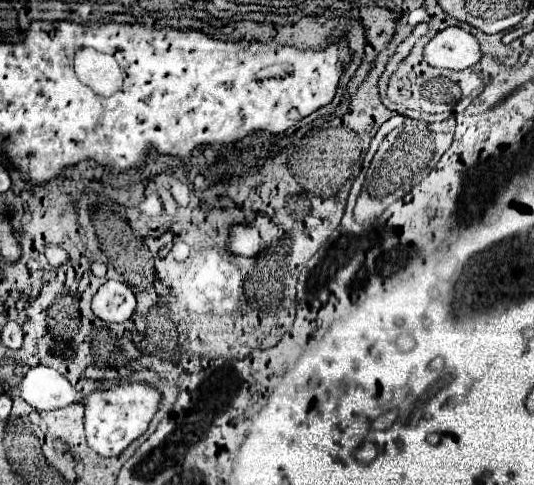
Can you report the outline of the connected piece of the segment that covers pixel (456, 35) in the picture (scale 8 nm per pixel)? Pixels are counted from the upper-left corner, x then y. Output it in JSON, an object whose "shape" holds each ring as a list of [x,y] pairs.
{"shape":[[[459,26],[447,28],[433,36],[423,48],[423,58],[429,66],[465,70],[481,60],[479,42]]]}

